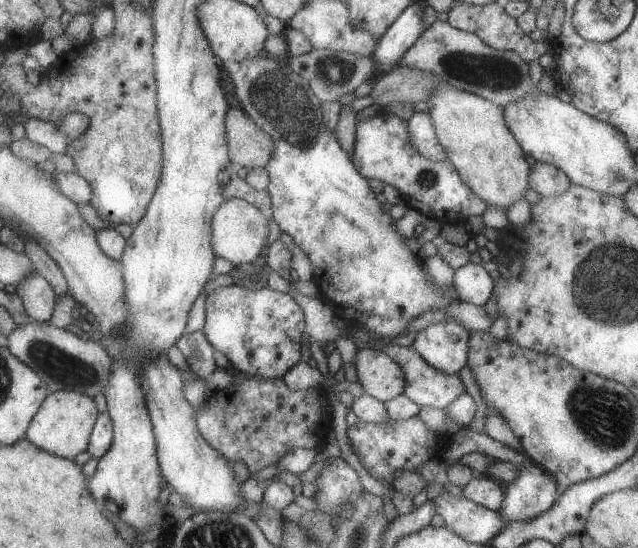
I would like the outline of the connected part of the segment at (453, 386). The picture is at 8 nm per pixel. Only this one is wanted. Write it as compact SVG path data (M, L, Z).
M388 343L388 345L381 346L380 349L384 353L388 353L402 367L404 379L406 379L404 394L414 401L414 403L420 404L421 407L432 407L446 411L450 403L456 401L460 397L460 393L465 389L464 383L458 375L450 375L432 367L413 346L402 347L397 344Z

